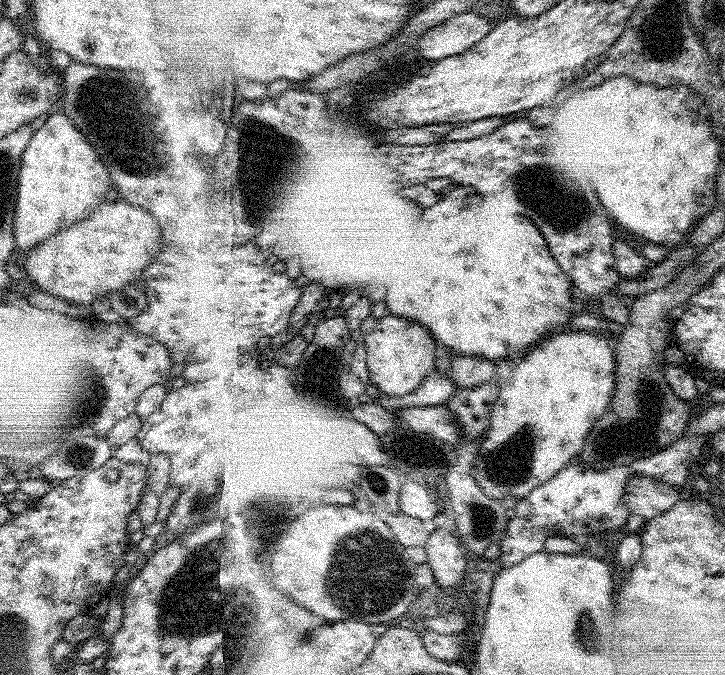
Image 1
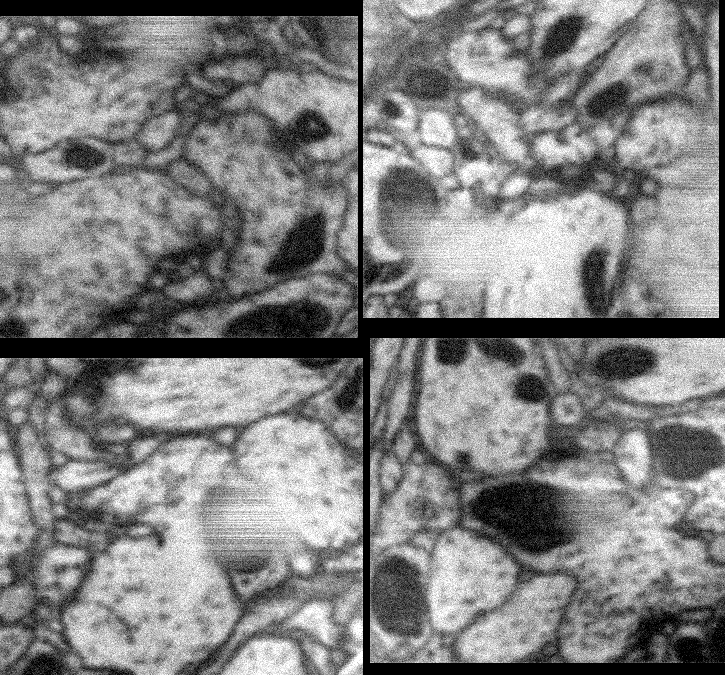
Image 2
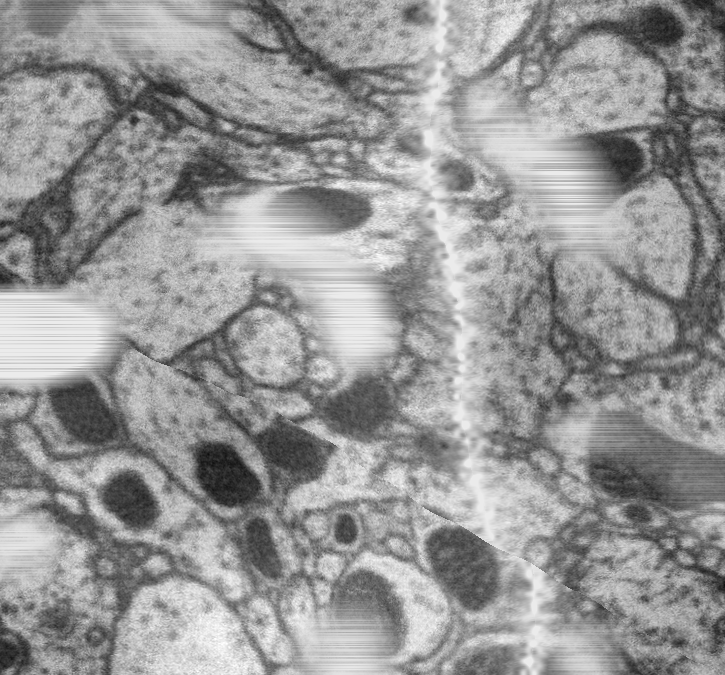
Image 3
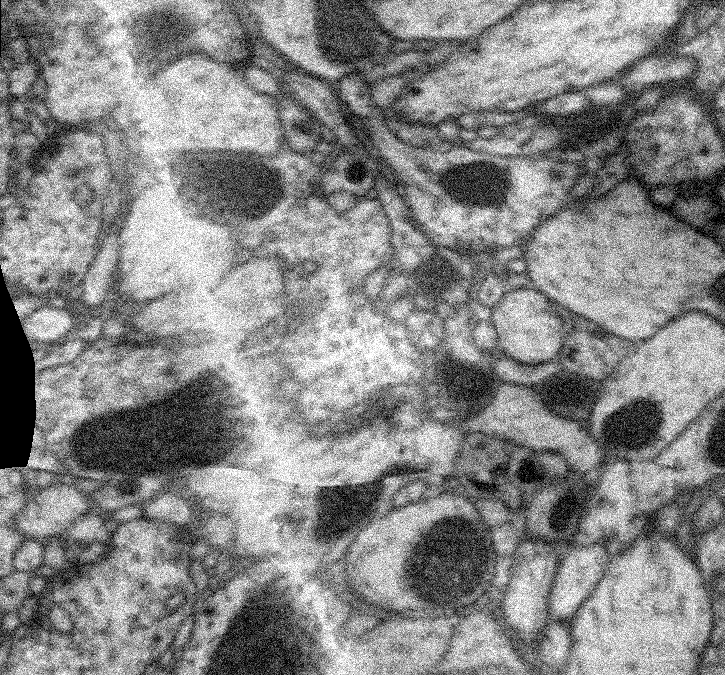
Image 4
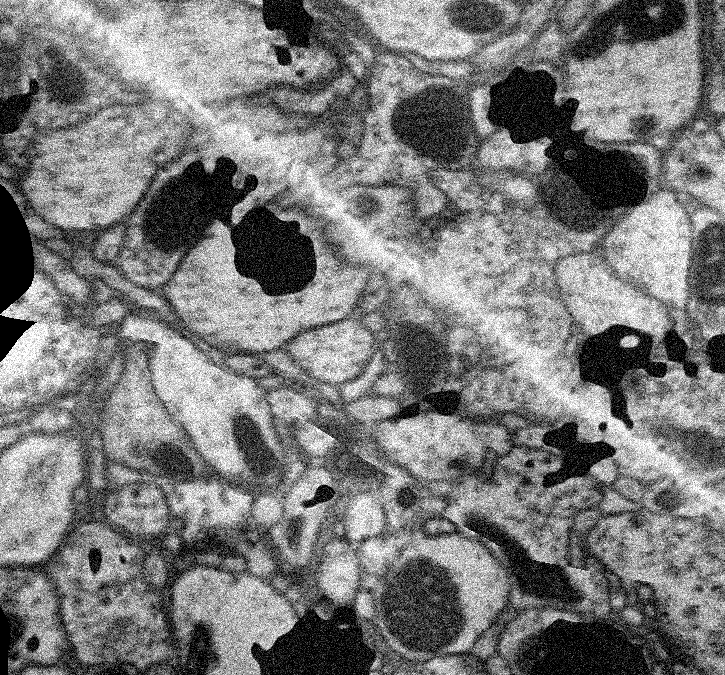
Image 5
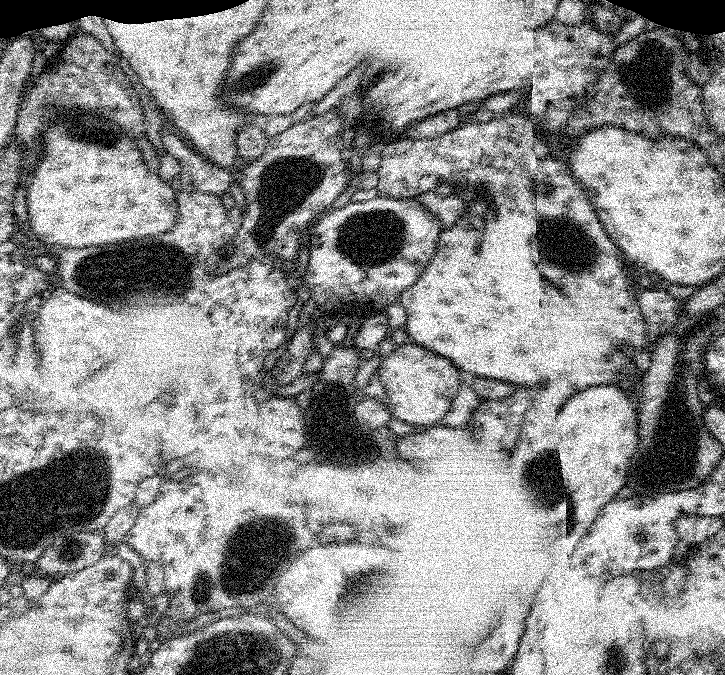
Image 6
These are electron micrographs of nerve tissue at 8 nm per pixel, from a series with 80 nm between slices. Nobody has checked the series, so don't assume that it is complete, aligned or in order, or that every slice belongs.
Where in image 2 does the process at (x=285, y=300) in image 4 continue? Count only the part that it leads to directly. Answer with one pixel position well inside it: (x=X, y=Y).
(x=523, y=626)

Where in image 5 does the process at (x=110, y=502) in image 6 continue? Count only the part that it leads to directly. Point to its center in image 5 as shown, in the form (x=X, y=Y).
(x=693, y=424)

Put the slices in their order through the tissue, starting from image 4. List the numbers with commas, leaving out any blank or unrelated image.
4, 3, 6, 1, 5, 2

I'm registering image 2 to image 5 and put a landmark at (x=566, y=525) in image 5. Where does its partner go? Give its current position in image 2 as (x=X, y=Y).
(x=221, y=201)

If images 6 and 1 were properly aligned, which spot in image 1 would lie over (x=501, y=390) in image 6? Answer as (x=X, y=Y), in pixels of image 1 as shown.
(x=472, y=375)

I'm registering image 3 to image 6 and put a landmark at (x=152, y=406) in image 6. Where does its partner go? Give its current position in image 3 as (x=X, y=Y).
(x=578, y=342)

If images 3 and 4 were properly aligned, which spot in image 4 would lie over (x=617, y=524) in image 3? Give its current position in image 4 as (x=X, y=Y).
(x=150, y=499)

